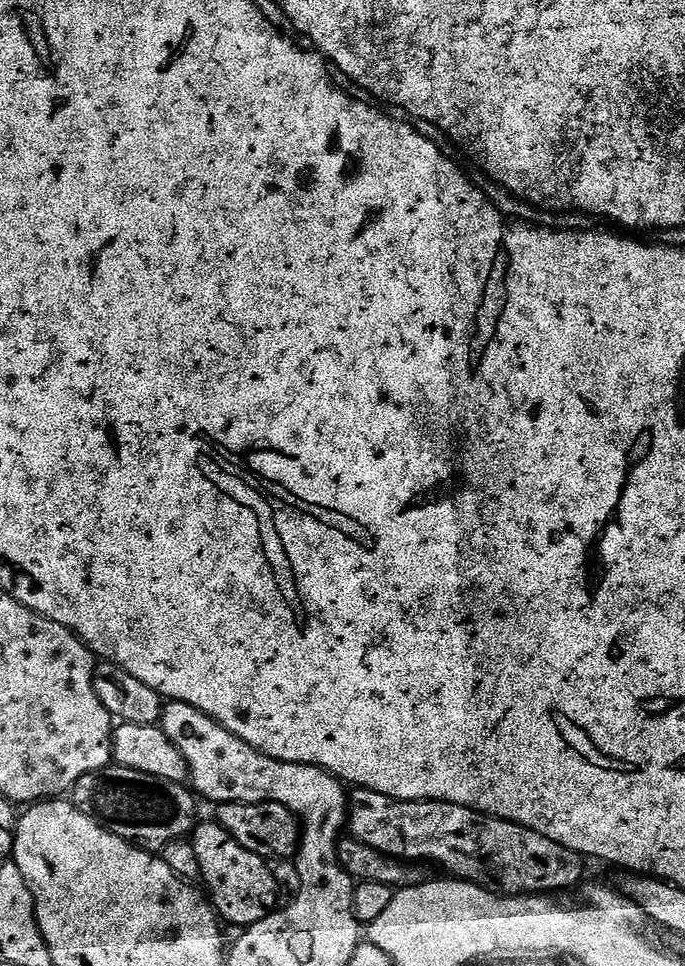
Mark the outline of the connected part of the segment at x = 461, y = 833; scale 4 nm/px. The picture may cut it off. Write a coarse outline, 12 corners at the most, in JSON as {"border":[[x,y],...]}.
{"border":[[356,788],[351,839],[506,896],[585,857],[513,820]]}

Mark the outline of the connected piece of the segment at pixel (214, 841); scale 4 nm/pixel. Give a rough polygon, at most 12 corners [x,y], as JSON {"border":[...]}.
{"border":[[220,823],[190,833],[200,880],[225,925],[278,907],[272,864]]}

